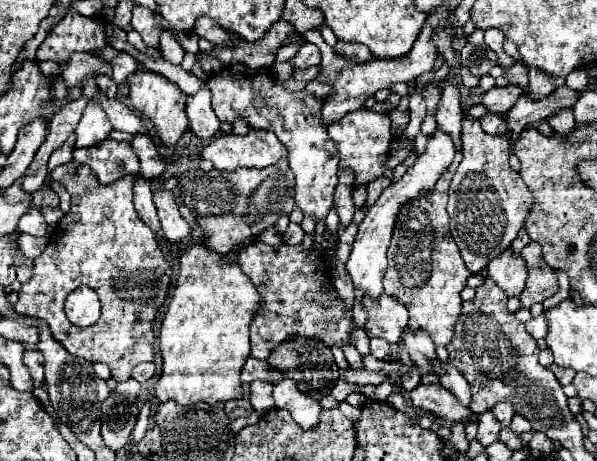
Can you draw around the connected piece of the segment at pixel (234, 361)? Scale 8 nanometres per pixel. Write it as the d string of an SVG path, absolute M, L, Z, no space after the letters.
M190 244L182 250L180 256L180 274L174 286L172 300L162 318L160 326L160 354L162 354L162 374L156 380L156 400L168 402L174 400L178 406L192 406L198 402L216 404L242 396L240 370L246 358L250 356L248 328L252 314L260 306L260 296L254 290L254 284L242 274L238 264L228 264L222 256L210 250L204 244Z

